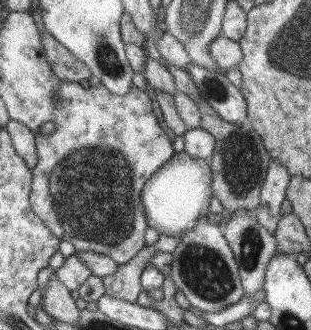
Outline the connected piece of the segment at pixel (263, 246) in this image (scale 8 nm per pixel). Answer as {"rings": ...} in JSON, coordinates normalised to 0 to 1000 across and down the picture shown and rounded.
{"rings":[[[788,633],[752,642],[746,661],[707,694],[765,806],[768,839],[785,879],[781,903],[807,903],[826,882],[842,879],[865,788],[875,788],[878,773],[894,767],[887,721],[859,703],[859,694],[817,658],[814,645],[794,642]]]}

